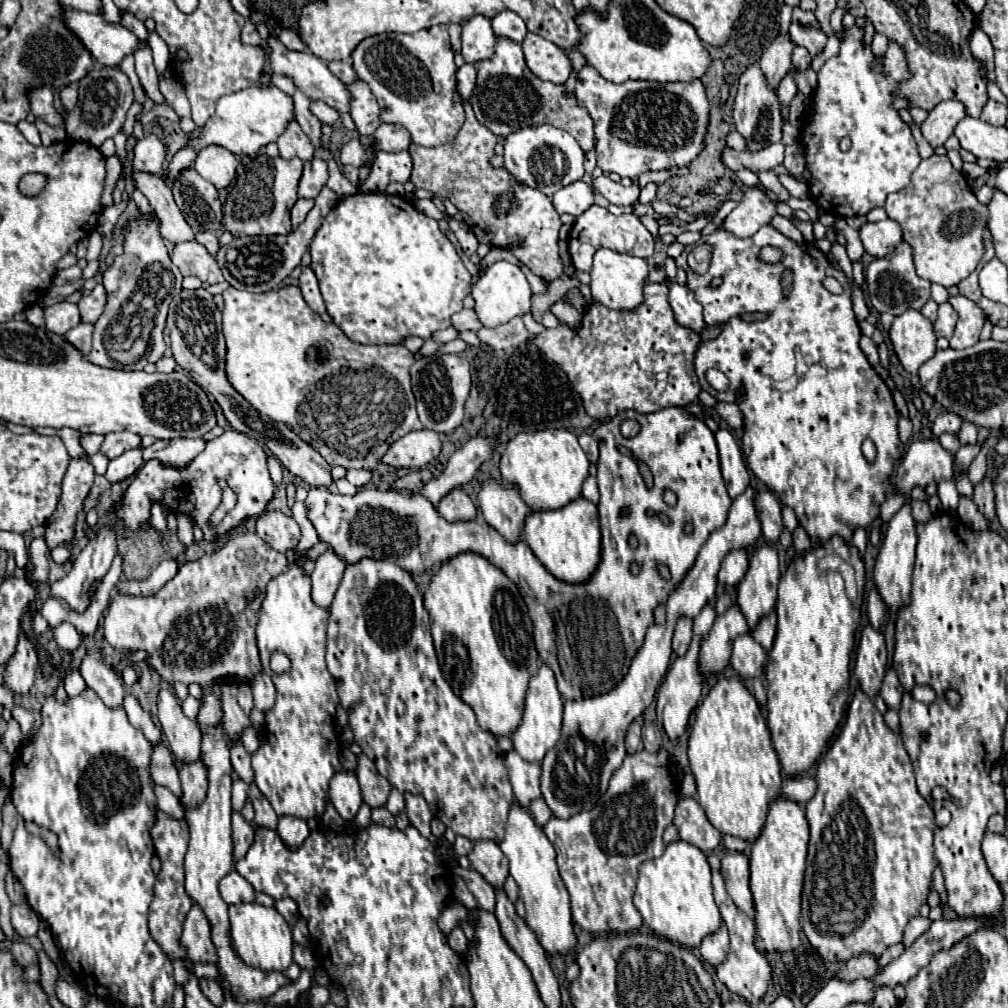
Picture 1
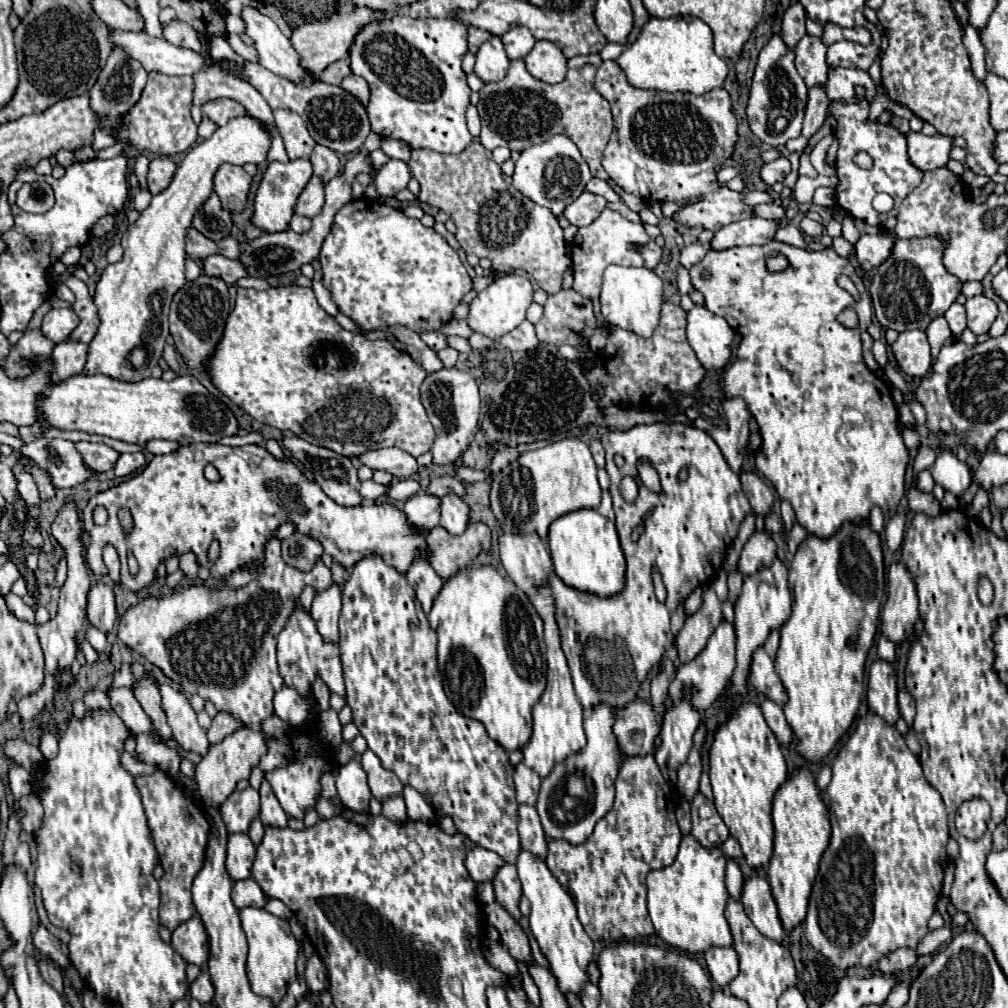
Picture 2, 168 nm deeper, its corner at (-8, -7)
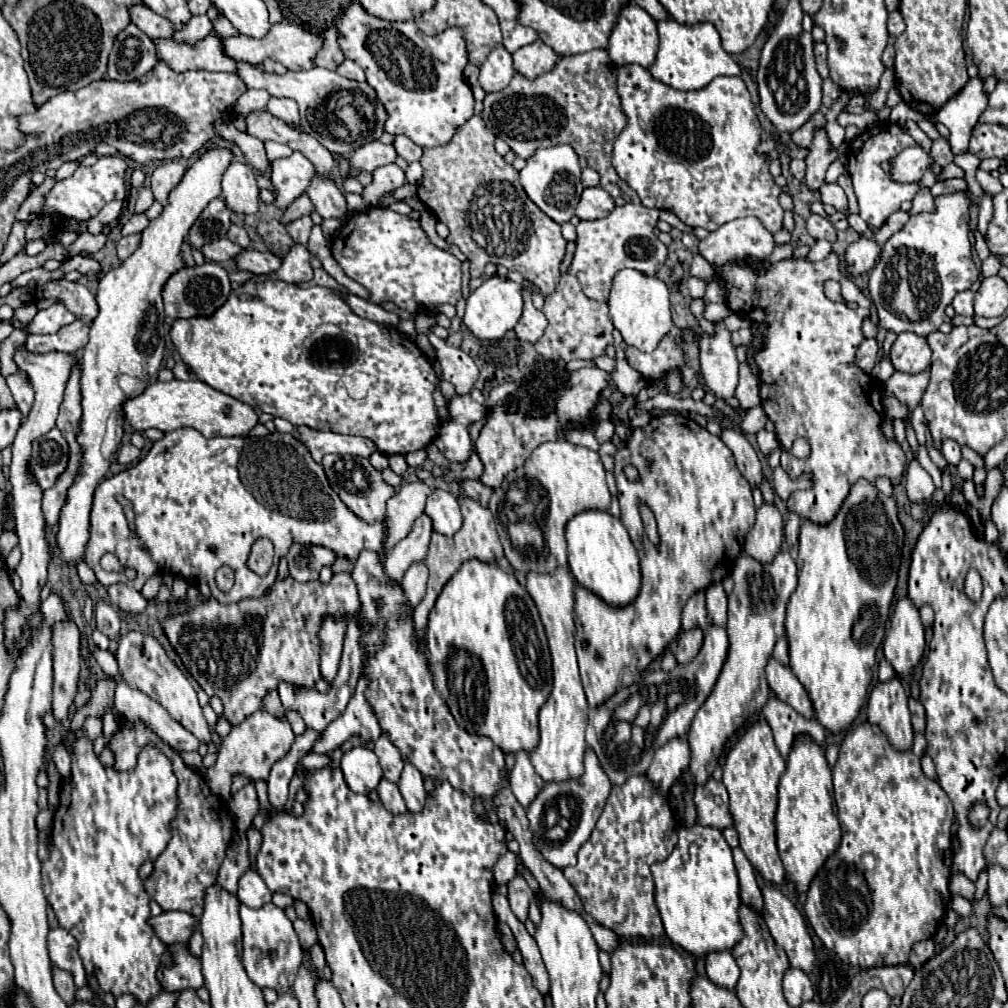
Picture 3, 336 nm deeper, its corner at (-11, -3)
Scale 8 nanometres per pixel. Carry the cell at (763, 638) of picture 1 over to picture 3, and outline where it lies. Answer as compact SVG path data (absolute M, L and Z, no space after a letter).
M779 638L777 644L775 644L775 650L773 650L773 658L785 666L789 666L789 644L787 644L787 638Z

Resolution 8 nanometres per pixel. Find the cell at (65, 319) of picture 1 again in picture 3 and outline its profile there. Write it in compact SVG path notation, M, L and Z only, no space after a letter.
M53 304L45 310L39 310L37 316L33 318L33 322L25 330L33 332L33 334L55 334L63 326L71 324L73 320L75 320L75 316L63 304Z

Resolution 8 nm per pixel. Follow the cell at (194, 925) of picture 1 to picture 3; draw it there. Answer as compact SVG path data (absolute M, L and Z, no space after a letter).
M167 910L159 916L149 918L149 926L153 928L155 936L161 938L165 944L173 942L189 942L191 932L195 928L195 918L187 912L177 912L177 910Z

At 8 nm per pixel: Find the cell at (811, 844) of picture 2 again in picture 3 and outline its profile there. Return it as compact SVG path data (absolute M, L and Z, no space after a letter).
M797 736L791 754L787 758L787 770L779 782L779 808L775 816L777 824L777 848L791 882L803 892L821 868L821 864L837 850L841 842L841 828L833 804L833 780L831 768L825 758L825 748L809 740L809 736Z

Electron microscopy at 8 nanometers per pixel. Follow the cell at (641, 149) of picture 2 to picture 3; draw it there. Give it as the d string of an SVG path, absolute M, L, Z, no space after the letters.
M639 64L617 68L617 92L621 108L627 114L627 128L617 136L613 150L613 166L617 174L639 194L643 206L671 210L687 226L717 230L729 220L755 216L761 224L777 234L783 228L783 208L779 194L783 192L769 172L767 154L759 154L761 126L741 76L719 76L709 86L695 92L681 92L661 84L651 72Z

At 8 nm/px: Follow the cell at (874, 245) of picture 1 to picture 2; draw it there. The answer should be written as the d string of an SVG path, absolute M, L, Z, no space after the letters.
M890 232L860 236L860 240L854 244L856 260L864 270L878 268L878 264L886 262L886 256L890 256L892 248L894 248L894 236Z

